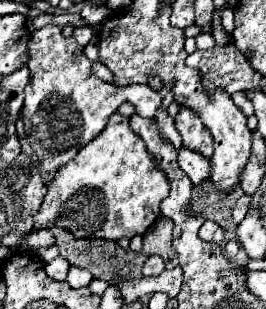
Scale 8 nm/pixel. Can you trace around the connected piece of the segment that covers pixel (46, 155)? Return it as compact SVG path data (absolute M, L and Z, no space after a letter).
M53 24L35 30L27 48L31 80L25 86L21 120L25 124L25 142L39 156L39 166L43 172L55 172L73 160L83 146L101 134L111 114L115 114L123 102L131 102L141 116L151 118L170 91L167 87L153 90L149 84L115 86L99 80L91 72L91 62L85 58L83 48L77 46L77 42L63 38L61 28Z

